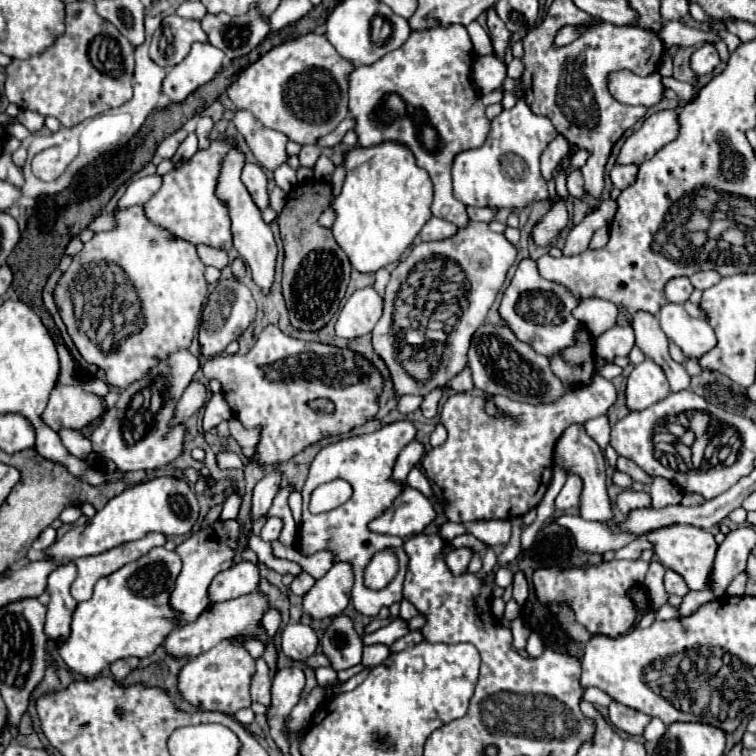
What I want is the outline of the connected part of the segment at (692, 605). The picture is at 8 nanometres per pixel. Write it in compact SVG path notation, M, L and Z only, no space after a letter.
M703 589L703 591L689 591L683 597L681 605L677 607L677 613L679 613L679 617L687 617L693 611L697 611L701 605L705 605L705 603L709 603L713 599L715 599L715 595L711 591L707 591L707 589Z

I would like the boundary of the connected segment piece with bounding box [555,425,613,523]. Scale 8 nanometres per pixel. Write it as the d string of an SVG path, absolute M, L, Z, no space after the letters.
M571 425L559 441L559 447L555 451L557 457L557 467L567 469L569 473L575 473L583 479L583 493L581 493L581 507L579 515L587 521L597 521L597 523L609 523L613 519L613 509L611 501L607 495L607 485L605 485L605 455L599 449L599 445L585 433L583 425Z

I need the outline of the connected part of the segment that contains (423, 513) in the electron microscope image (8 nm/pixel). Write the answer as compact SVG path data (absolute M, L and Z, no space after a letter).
M407 487L395 503L385 511L385 515L371 521L369 529L377 533L389 533L399 537L409 537L421 533L429 523L433 523L437 511L433 503L417 489Z

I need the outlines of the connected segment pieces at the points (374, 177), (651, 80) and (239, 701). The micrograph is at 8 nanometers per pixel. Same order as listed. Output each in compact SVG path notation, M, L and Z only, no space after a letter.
M381 143L369 149L355 147L345 157L347 177L341 193L333 201L335 221L333 221L333 237L337 245L347 253L351 267L359 273L377 273L381 267L395 263L401 259L403 251L413 243L421 227L431 219L431 199L433 185L427 171L419 169L411 151L401 143Z
M617 71L609 75L609 91L621 103L651 107L663 99L665 85L659 73L639 77L631 71Z
M227 639L209 649L207 653L189 659L177 675L177 689L181 697L197 709L223 711L233 715L235 711L251 705L249 685L253 675L255 675L255 659L243 647L235 647L233 641Z

